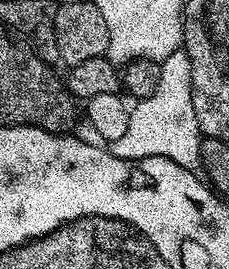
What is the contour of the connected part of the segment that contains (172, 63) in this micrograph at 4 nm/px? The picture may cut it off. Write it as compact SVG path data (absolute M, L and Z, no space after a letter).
M179 49L161 62L158 87L151 96L140 99L130 109L126 134L111 142L109 149L120 159L159 156L194 171L200 167L202 137L195 116L190 58L184 49Z

